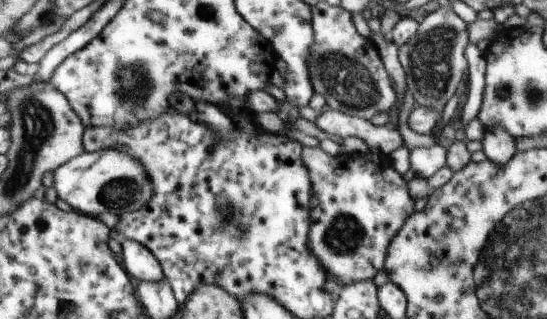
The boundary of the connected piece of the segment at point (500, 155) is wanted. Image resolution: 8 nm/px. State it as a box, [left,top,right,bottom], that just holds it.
[481,125,516,165]

